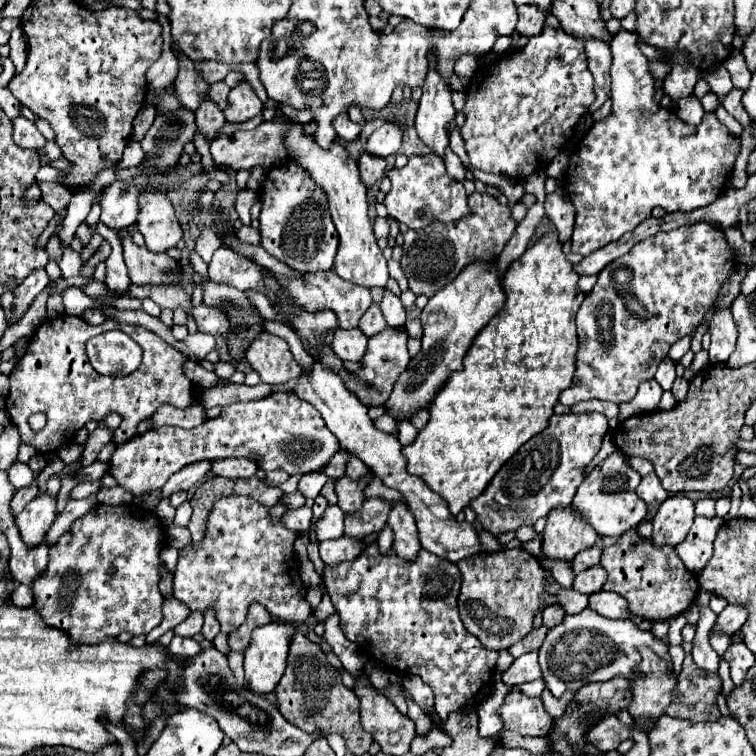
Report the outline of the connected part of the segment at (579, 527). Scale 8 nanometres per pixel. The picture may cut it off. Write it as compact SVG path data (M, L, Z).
M572 505L552 509L542 533L542 551L548 557L572 561L578 551L592 547L596 537L598 533L590 525L584 525L576 513L572 513Z

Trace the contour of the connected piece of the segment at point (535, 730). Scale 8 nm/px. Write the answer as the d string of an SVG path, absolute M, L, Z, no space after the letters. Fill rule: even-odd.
M510 689L504 697L504 705L498 709L498 717L503 721L503 730L516 730L532 737L545 737L554 723L542 701L520 693L520 689Z

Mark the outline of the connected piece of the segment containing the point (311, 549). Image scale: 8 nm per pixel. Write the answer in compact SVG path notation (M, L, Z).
M319 542L310 543L307 545L307 551L309 555L309 559L314 564L316 572L321 576L323 574L323 569L325 564L319 557Z

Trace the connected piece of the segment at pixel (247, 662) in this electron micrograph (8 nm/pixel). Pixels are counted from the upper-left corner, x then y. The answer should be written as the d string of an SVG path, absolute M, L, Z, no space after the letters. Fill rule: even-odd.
M268 623L264 627L256 627L252 631L252 641L244 653L244 689L254 693L254 695L268 695L274 691L278 685L280 677L284 675L286 669L286 657L288 657L288 643L290 637L294 635L296 627L286 625L286 623Z

